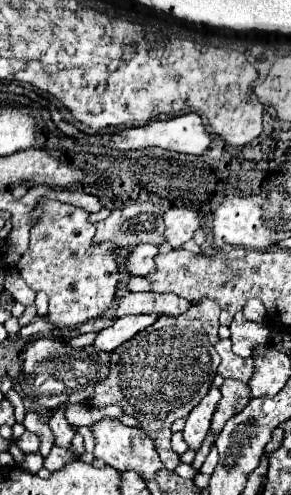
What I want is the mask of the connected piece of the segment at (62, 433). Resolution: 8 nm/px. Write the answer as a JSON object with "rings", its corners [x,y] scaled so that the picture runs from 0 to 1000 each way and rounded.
{"rings":[[[223,816],[196,820],[196,824],[182,828],[182,840],[168,844],[168,861],[175,861],[182,877],[189,877],[189,897],[196,897],[196,901],[216,901],[216,905],[230,905],[230,909],[251,909],[251,905],[244,905],[244,885],[258,881],[258,873],[251,873],[251,861],[230,853],[223,832],[230,832]]]}

